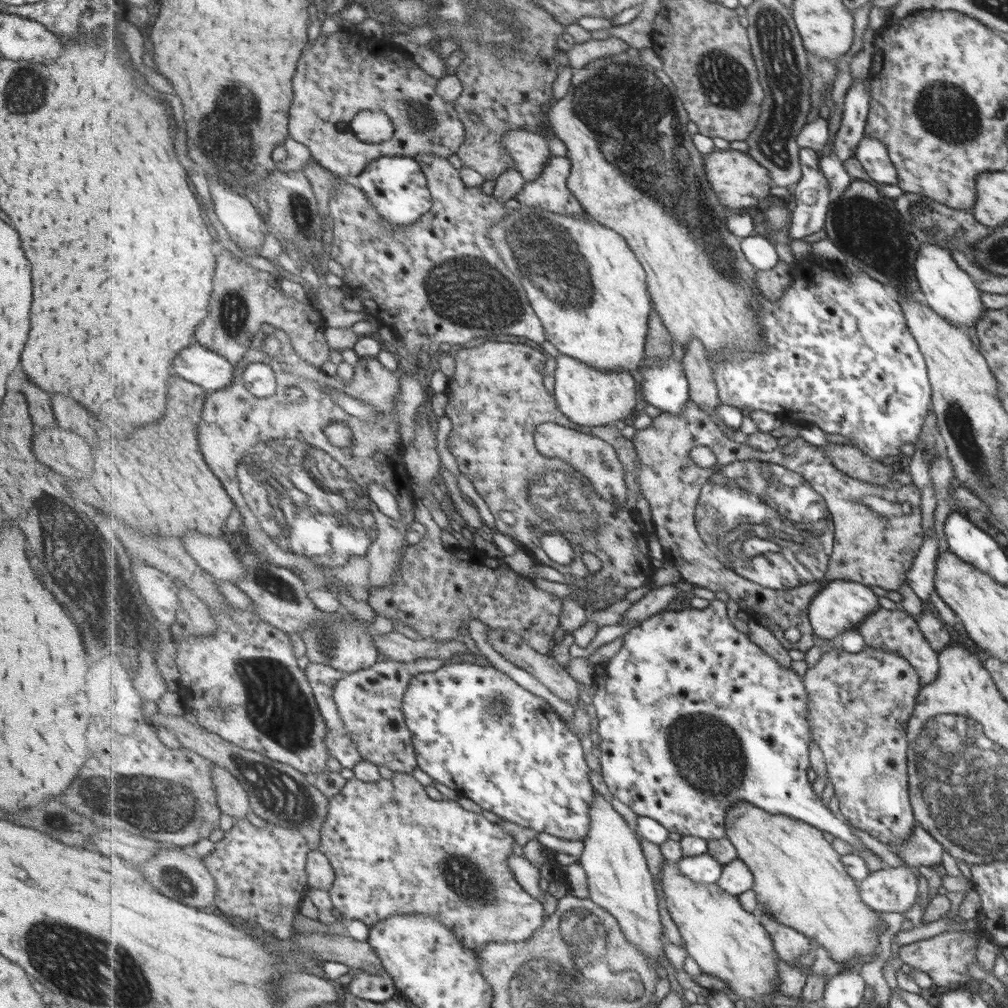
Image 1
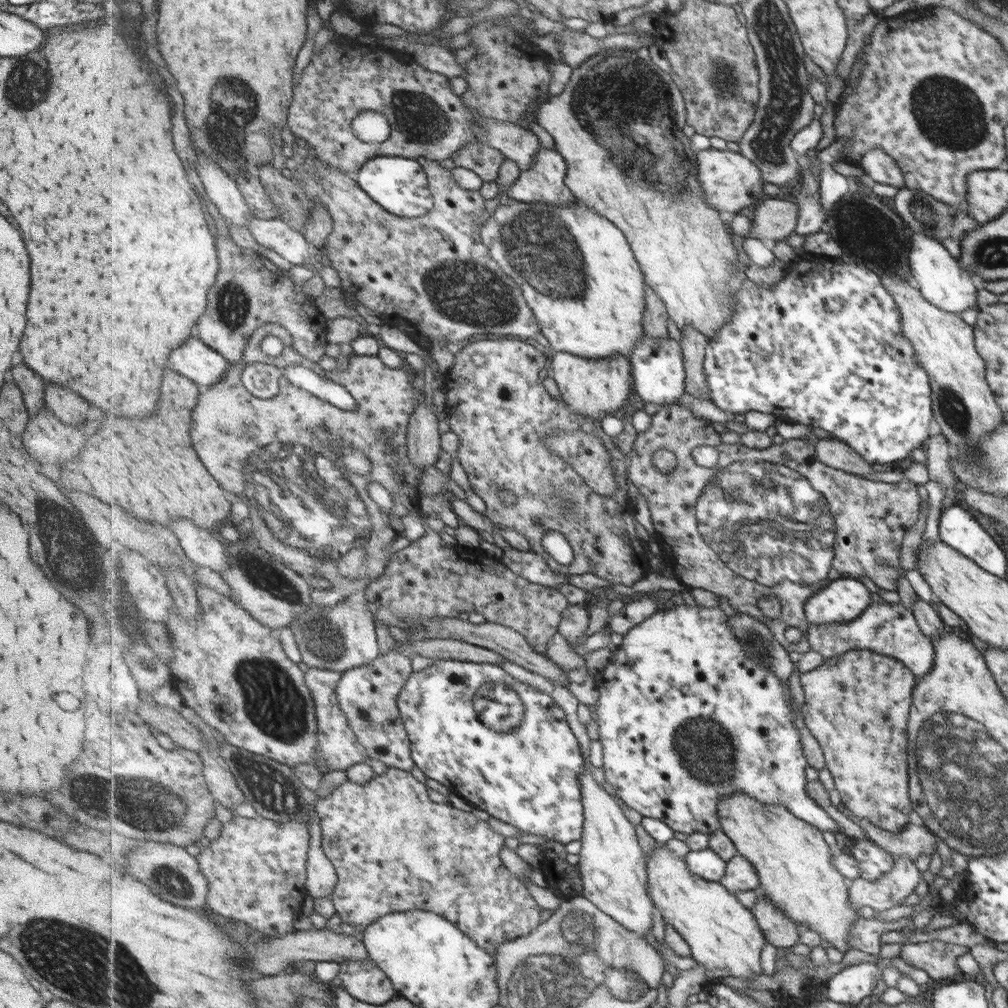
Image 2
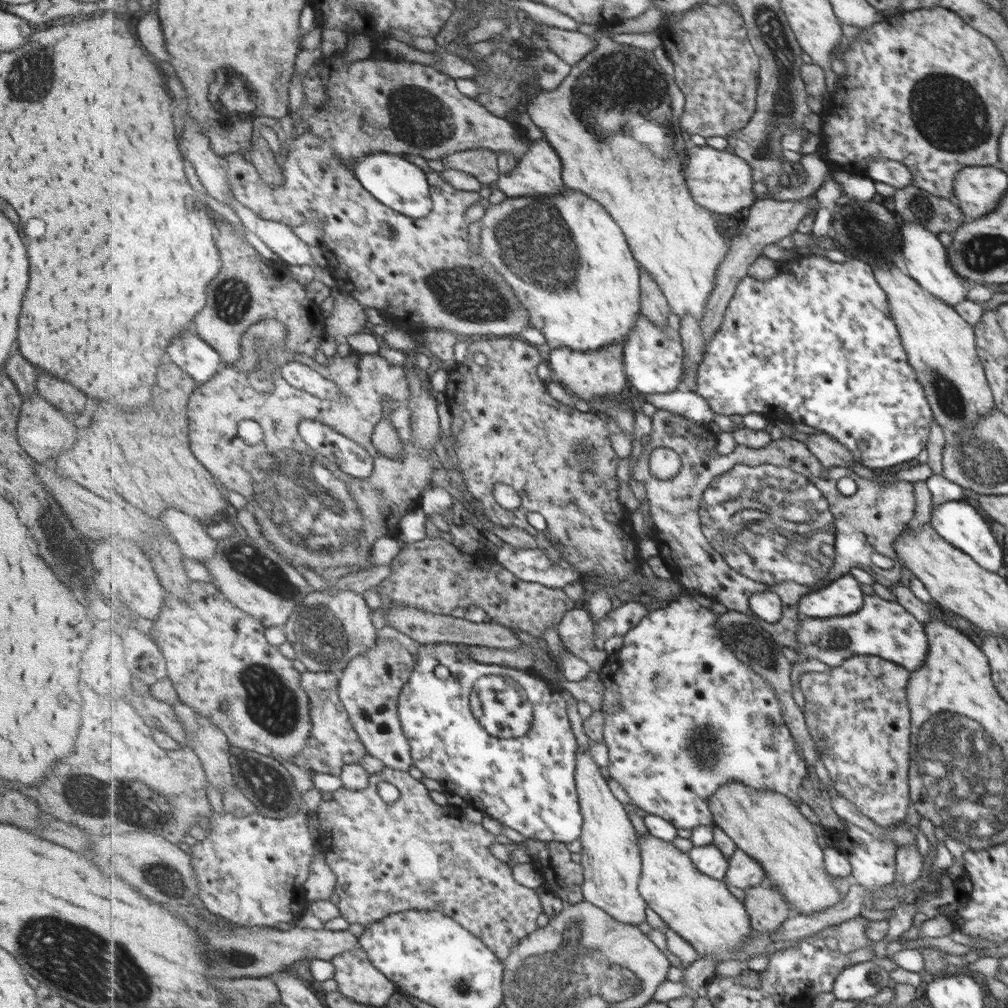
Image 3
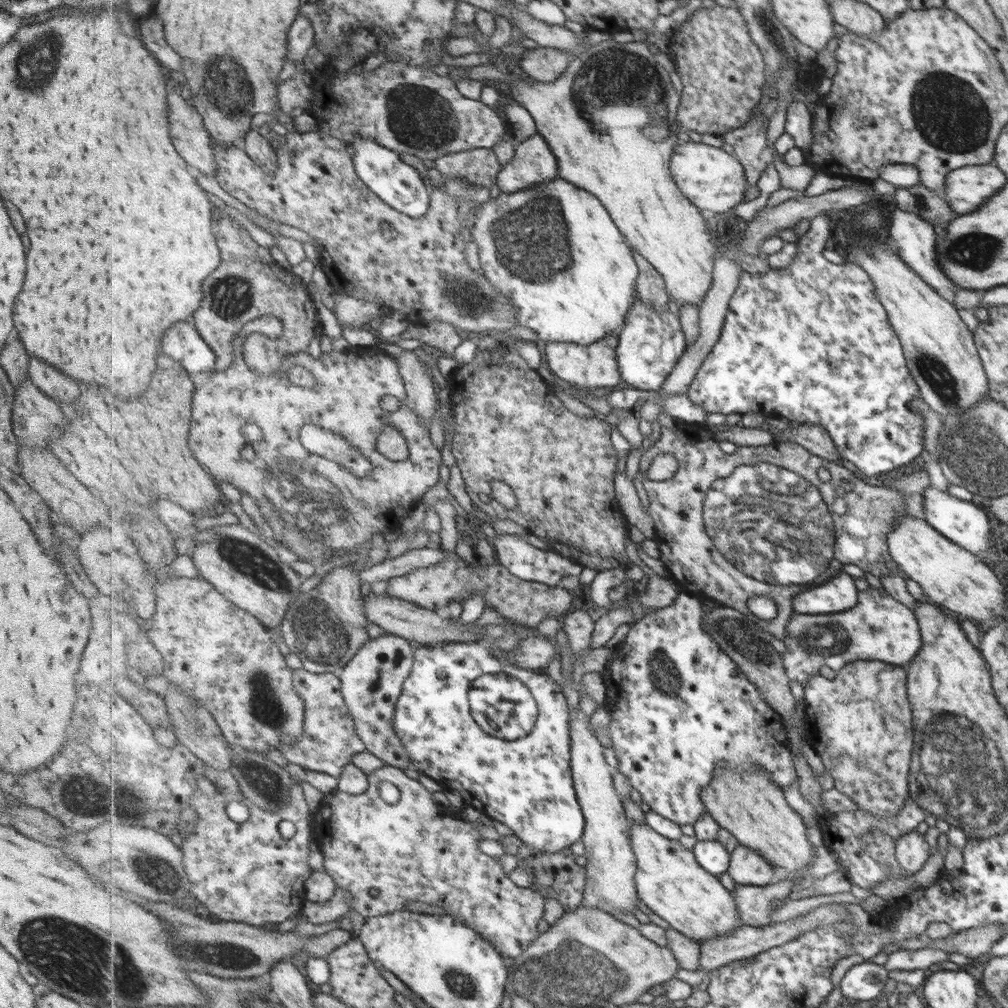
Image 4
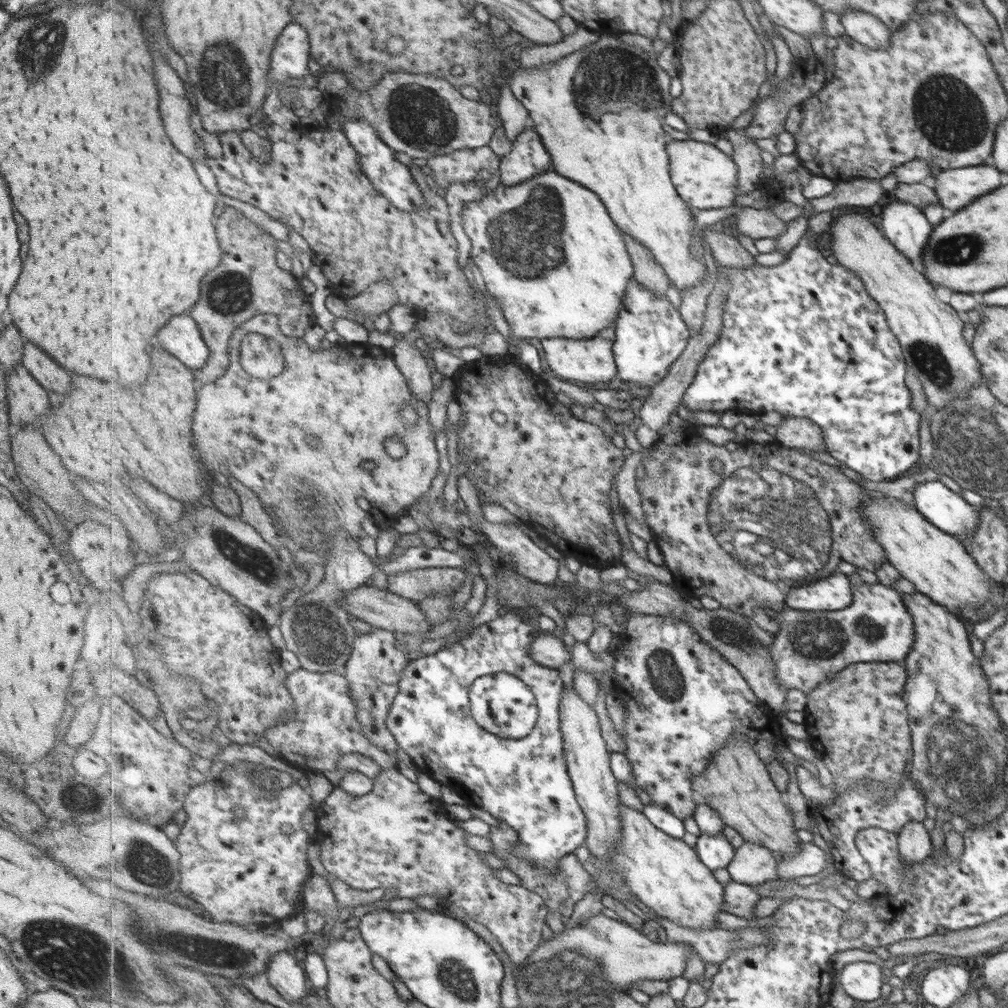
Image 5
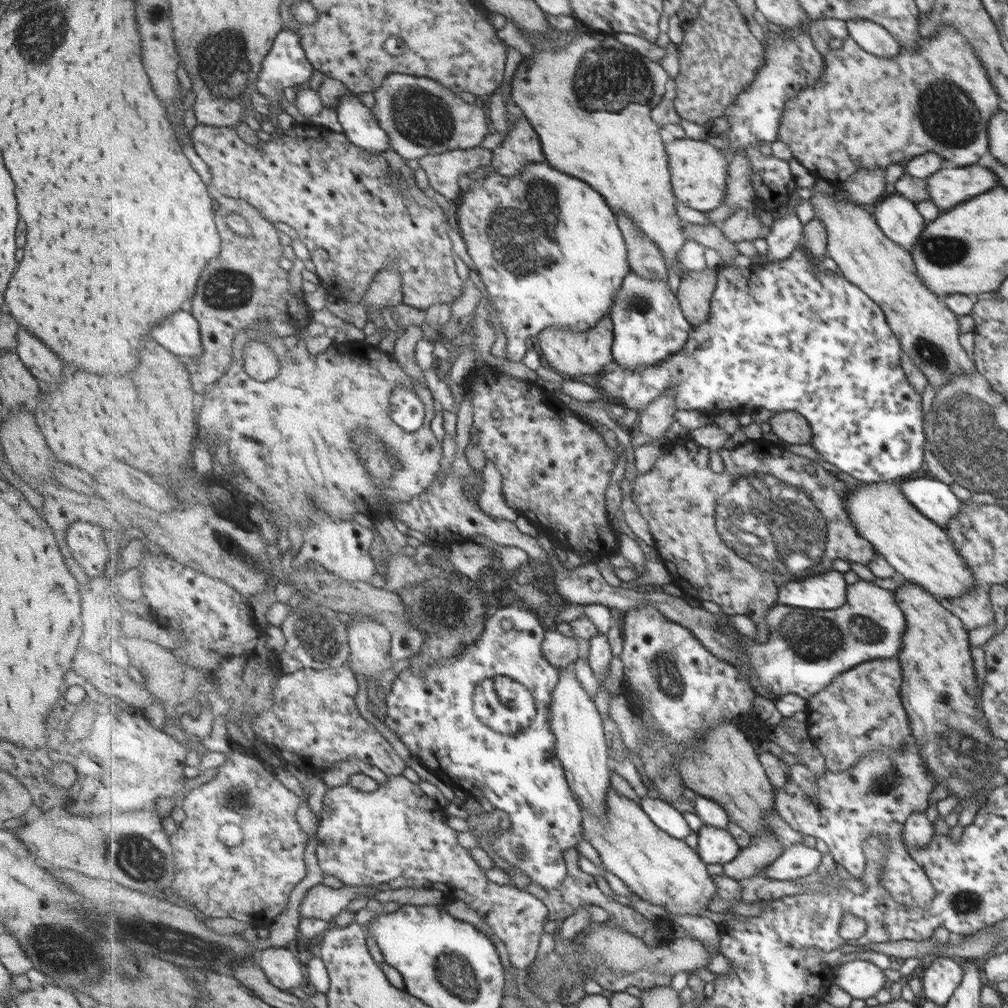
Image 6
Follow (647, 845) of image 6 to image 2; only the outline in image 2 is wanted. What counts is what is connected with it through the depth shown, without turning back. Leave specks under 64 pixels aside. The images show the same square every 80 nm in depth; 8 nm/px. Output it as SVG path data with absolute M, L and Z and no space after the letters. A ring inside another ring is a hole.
M659 845L647 859L648 891L654 905L660 911L666 923L674 926L691 947L693 959L704 964L712 973L714 968L729 971L730 976L740 978L755 978L763 972L761 969L761 950L768 940L759 926L752 909L745 908L726 886L700 877L690 869L686 857L673 854L667 846Z

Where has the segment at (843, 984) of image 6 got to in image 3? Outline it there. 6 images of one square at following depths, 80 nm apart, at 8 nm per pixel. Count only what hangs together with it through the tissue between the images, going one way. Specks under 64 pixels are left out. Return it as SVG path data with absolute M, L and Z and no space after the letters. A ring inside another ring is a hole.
M873 959L843 968L830 992L839 1000L865 1000L887 986L888 972Z

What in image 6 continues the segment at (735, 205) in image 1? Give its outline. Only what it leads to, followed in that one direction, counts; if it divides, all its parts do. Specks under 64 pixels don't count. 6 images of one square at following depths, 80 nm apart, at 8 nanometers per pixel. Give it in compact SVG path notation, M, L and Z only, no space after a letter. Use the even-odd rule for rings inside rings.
M674 139L667 143L673 191L685 207L706 213L721 206L727 197L730 162L722 151L701 139Z

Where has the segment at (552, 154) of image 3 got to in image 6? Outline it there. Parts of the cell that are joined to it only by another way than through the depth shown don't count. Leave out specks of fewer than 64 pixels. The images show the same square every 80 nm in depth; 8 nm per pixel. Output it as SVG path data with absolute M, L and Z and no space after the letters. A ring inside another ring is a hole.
M519 117L512 129L505 132L504 141L493 149L492 166L507 178L521 176L529 163L540 163L546 156L539 133L527 117Z

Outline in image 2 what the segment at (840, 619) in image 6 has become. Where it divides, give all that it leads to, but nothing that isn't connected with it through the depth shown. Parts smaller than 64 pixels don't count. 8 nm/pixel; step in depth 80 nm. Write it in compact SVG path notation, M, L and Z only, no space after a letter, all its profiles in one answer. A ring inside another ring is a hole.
M871 601L866 609L846 623L816 625L808 622L806 639L810 650L814 650L824 659L835 659L848 650L869 650L879 655L898 659L915 675L923 677L934 668L934 645L922 633L917 620L910 610L900 603L880 603Z

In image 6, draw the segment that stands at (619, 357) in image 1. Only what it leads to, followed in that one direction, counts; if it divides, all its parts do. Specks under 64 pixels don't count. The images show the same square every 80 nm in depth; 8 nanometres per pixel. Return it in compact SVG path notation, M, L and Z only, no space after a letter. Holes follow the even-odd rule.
M549 161L540 163L529 163L521 176L517 178L507 178L500 173L491 173L486 178L473 179L465 184L465 196L459 198L459 228L462 239L468 248L468 255L477 266L480 278L485 284L488 292L489 300L496 311L496 315L500 319L500 326L507 335L507 358L511 361L521 361L526 355L527 348L525 340L529 336L537 338L542 330L549 329L551 326L555 328L569 329L572 331L583 332L591 328L595 328L605 316L611 316L611 305L615 300L617 291L621 288L627 274L632 271L630 267L629 252L626 246L626 240L621 228L618 226L618 218L612 208L607 204L606 198L603 197L593 186L589 186L583 179L563 171L557 170Z

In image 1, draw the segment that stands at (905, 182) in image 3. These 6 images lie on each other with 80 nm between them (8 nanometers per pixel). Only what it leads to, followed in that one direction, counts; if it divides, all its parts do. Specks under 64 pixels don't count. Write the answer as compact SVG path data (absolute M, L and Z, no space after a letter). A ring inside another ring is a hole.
M869 134L862 135L853 156L865 170L867 176L880 185L897 185L897 168L890 161L886 146Z

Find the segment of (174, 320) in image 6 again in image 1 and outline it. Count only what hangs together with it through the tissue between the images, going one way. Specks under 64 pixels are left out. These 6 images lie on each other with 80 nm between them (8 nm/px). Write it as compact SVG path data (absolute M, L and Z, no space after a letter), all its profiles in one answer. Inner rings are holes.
M197 342L175 358L175 370L183 378L214 393L232 385L235 365L228 358Z

